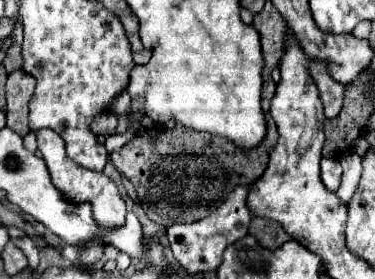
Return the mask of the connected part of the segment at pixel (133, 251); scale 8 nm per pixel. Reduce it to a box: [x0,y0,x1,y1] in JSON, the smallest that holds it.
[103,213,145,257]

